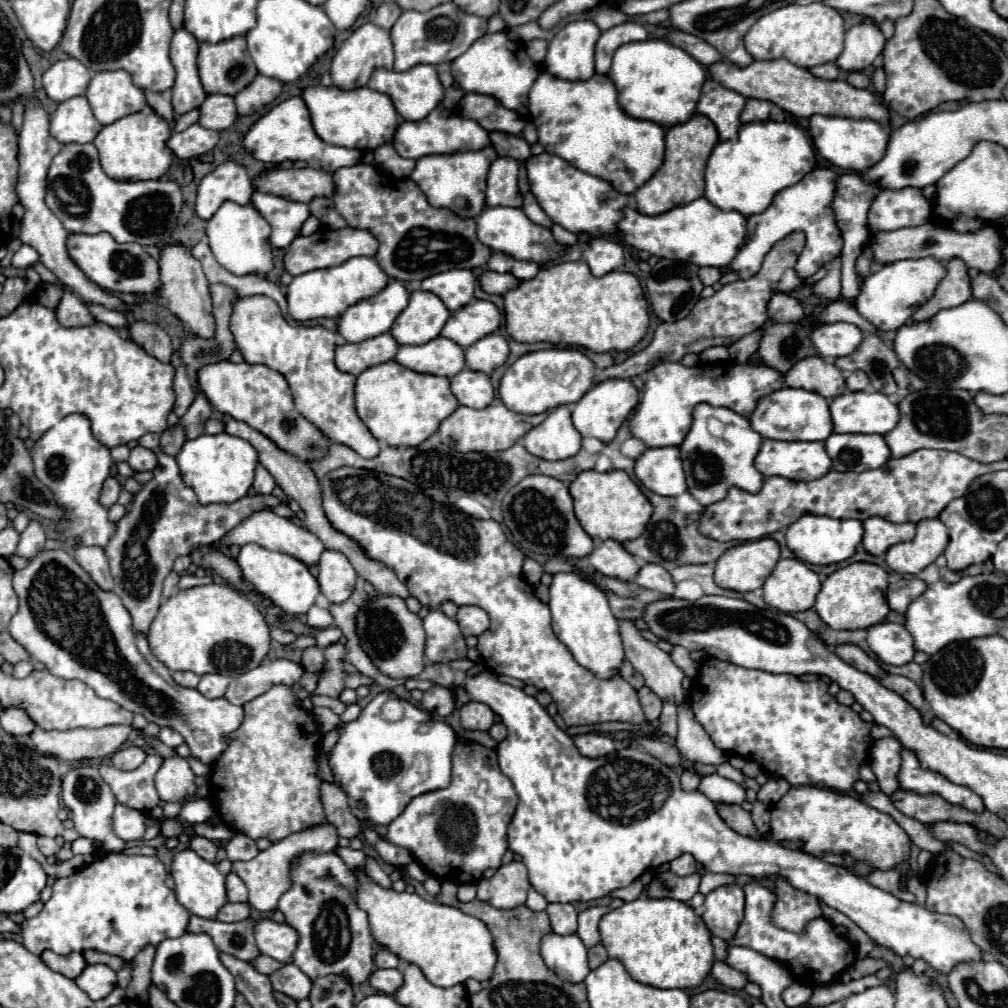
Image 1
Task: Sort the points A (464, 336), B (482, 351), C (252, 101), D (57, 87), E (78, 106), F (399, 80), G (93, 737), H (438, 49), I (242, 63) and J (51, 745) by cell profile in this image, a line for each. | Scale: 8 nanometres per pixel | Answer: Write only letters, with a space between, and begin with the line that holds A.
A
B
C
D
E
F
G J
H
I

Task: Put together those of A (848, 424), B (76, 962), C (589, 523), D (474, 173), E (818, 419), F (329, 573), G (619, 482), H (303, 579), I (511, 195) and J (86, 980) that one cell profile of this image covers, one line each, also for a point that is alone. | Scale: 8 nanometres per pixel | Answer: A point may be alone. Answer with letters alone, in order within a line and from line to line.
A
B
C G
D
E
F
H
I
J

